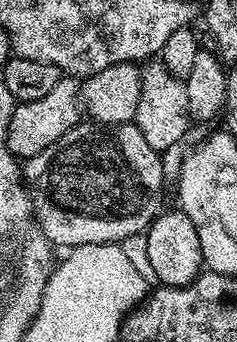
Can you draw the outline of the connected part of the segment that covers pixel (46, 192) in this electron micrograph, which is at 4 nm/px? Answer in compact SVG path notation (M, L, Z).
M81 122L62 134L58 142L23 161L22 183L32 197L32 210L40 229L53 246L65 244L65 249L71 250L83 244L120 244L127 236L139 237L161 211L164 164L160 160L163 160L161 153L155 152L150 142L146 142L142 130L134 122Z

